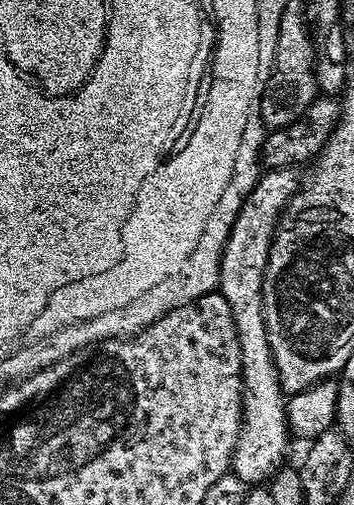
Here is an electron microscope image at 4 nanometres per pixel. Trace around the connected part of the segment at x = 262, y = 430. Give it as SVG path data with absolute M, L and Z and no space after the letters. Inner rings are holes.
M294 169L267 170L260 173L251 190L251 195L243 202L239 215L227 237L221 256L217 290L229 300L233 308L233 320L237 324L237 336L241 344L241 364L243 365L243 429L231 457L231 470L240 476L247 476L250 470L264 470L270 476L284 465L287 454L287 408L285 391L279 384L279 373L269 348L269 338L265 332L263 316L263 277L269 260L269 248L279 226L284 208L301 185Z

